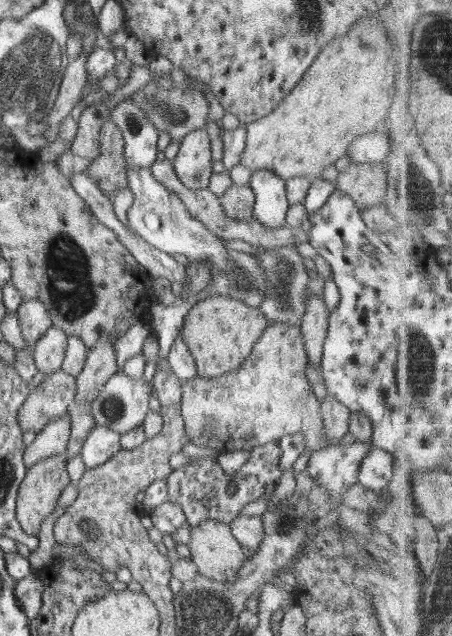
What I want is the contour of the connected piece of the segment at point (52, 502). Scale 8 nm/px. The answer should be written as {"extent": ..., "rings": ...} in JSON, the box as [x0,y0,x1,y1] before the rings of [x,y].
{"extent":[16,455,70,535],"rings":[[[64,455],[46,457],[27,468],[25,478],[19,485],[16,500],[16,519],[22,529],[32,535],[38,535],[42,521],[55,510],[58,498],[70,483],[67,472],[67,460]]]}

